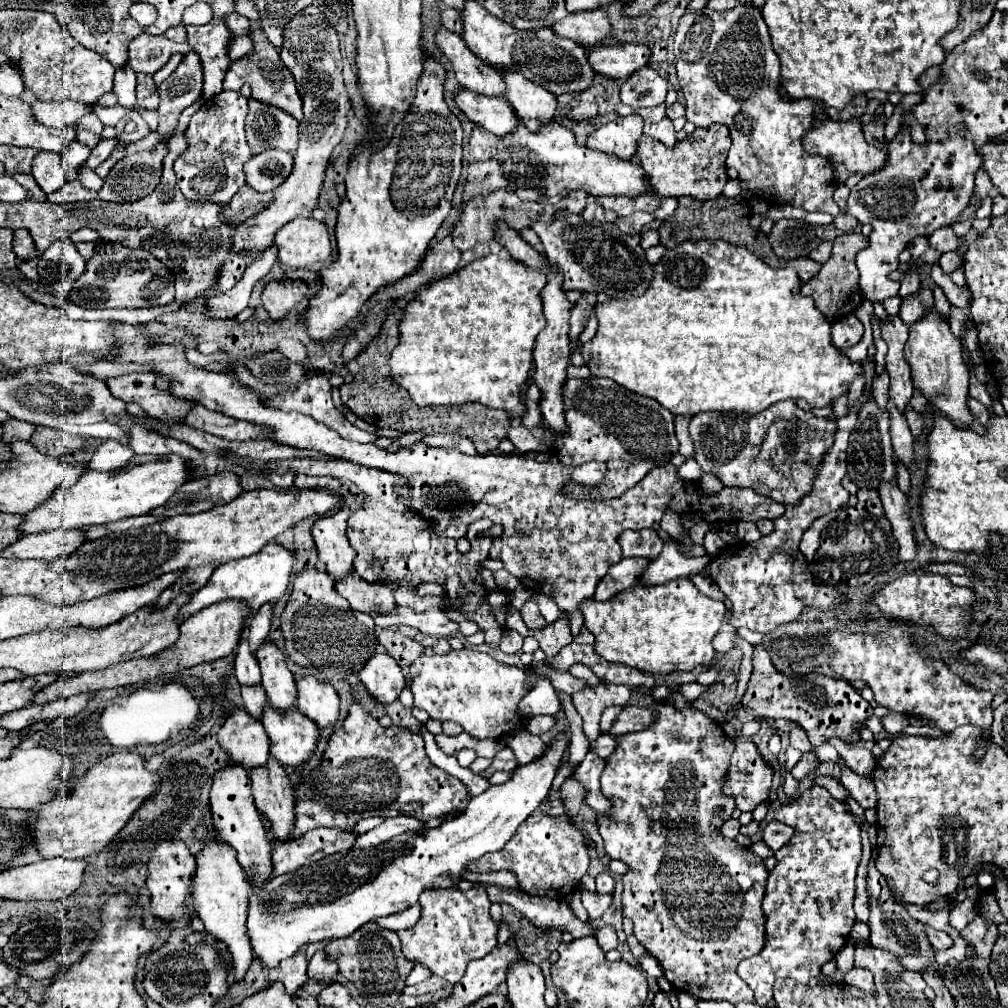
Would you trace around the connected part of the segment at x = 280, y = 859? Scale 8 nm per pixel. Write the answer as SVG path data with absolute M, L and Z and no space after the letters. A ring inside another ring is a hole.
M314 829L300 839L278 843L272 851L272 875L296 871L302 865L316 863L328 855L348 851L354 845L352 831Z

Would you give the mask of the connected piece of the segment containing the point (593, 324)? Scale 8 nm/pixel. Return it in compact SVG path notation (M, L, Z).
M592 314L590 315L590 319L589 322L587 323L587 326L579 335L580 342L584 344L590 341L596 334L597 328L598 328L598 321L596 319L595 314Z

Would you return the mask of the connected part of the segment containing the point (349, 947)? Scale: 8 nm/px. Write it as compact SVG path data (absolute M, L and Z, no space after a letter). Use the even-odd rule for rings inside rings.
M370 921L366 925L362 925L354 935L344 937L344 939L332 939L326 945L326 953L338 961L340 973L348 979L354 981L358 991L370 999L374 1005L384 1007L384 1005L394 1005L396 999L400 997L402 987L406 985L406 977L410 975L414 963L404 959L402 951L400 951L400 941L398 935L394 931L388 931L384 927L380 927L378 923Z

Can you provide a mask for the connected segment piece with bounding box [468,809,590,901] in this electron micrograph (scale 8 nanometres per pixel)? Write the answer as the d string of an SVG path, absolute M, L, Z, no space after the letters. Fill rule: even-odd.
M536 809L516 831L516 835L506 843L502 851L482 855L476 863L468 863L472 873L492 873L492 871L512 871L518 879L520 891L532 897L552 897L566 901L580 887L582 875L588 871L588 849L580 829L568 821L566 815L546 815Z

